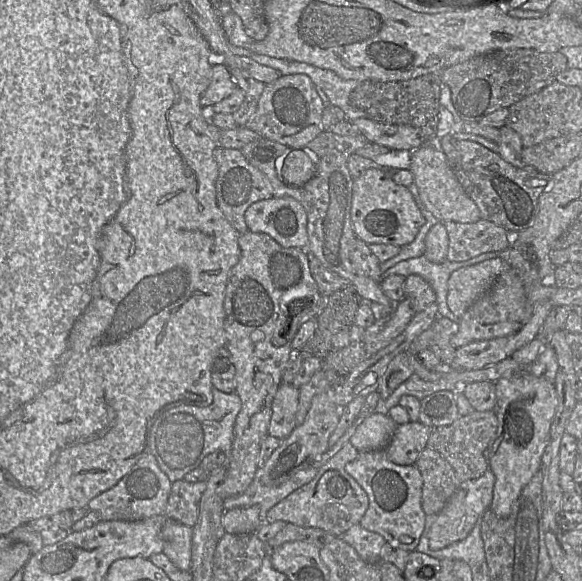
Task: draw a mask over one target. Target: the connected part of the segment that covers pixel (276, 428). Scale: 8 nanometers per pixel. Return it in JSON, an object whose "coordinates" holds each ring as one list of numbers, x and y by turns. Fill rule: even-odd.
{"coordinates":[[280,383,272,402,268,434,284,439,295,428,295,414,299,402,299,389,292,384]]}

